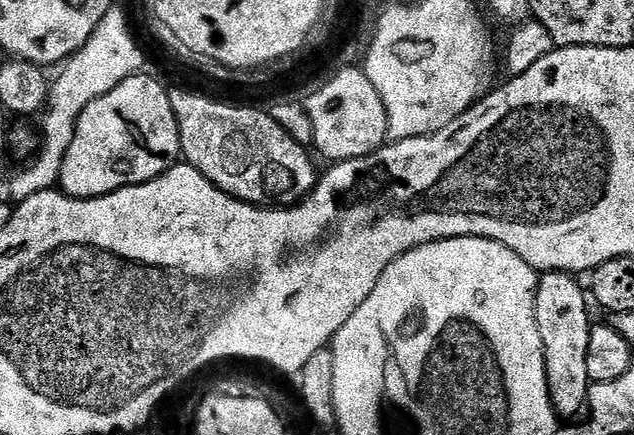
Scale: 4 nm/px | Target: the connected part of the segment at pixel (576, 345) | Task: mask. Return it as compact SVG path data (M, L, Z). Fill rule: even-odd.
M545 272L539 276L539 285L535 291L535 317L537 330L541 330L547 385L551 404L559 418L575 416L579 411L584 411L587 408L587 394L592 386L585 361L593 319L587 309L589 300L584 285L582 288L575 280L578 279L570 272Z

